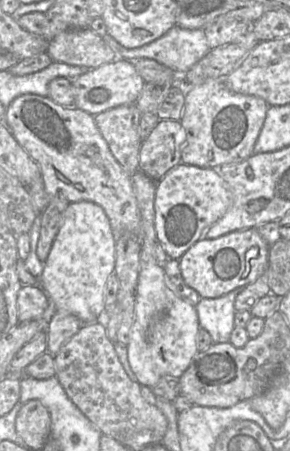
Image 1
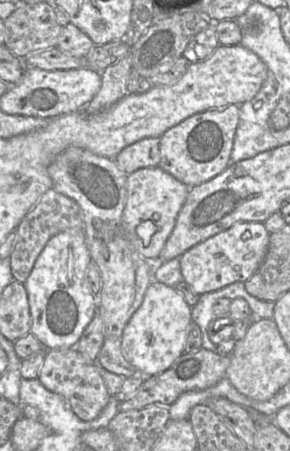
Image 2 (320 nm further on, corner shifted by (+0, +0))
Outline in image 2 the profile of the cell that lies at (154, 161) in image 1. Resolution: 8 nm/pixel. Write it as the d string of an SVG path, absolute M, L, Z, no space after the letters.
M144 138L124 149L115 157L117 166L126 174L142 168L157 167L160 162L160 138Z

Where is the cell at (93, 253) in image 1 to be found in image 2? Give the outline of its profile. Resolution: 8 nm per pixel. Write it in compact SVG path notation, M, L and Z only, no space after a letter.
M66 230L53 236L35 261L30 275L24 283L31 315L30 333L33 334L43 348L70 348L80 339L83 331L91 322L97 311L97 296L87 286L85 271L91 260L83 230Z

